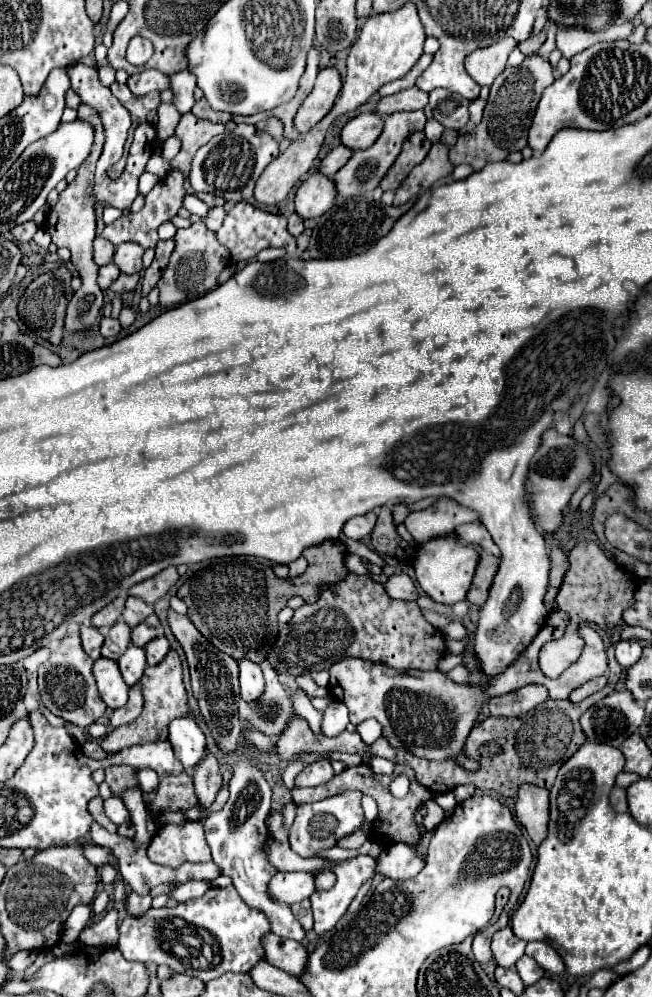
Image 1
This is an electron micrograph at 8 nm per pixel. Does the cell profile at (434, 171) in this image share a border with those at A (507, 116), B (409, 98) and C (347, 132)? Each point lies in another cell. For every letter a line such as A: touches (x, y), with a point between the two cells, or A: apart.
A: touches (449, 158)
B: apart
C: apart

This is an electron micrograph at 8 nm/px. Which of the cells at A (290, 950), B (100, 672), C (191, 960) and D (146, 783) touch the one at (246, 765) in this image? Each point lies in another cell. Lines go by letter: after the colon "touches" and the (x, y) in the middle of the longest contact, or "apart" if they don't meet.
A: touches (284, 937)
B: apart
C: touches (252, 907)
D: apart

